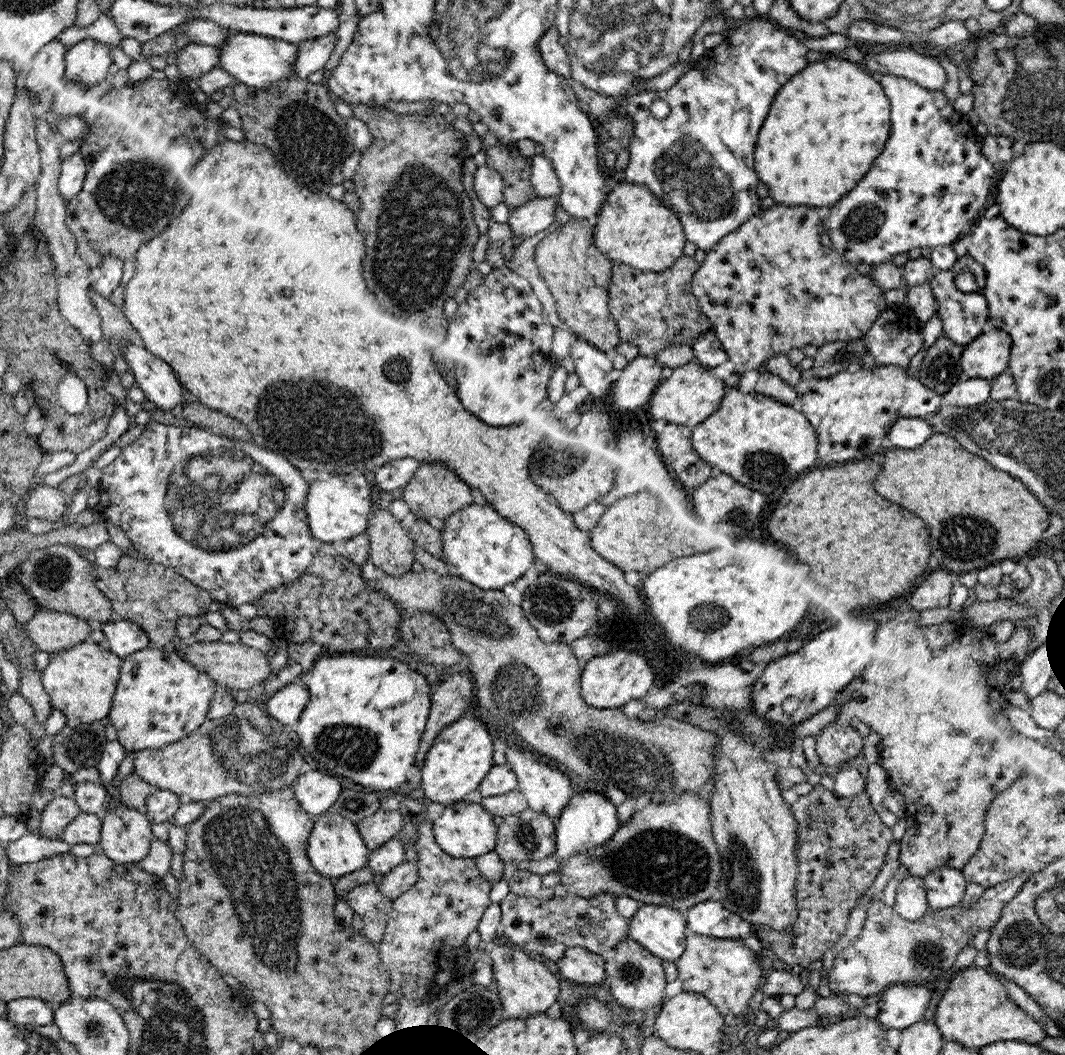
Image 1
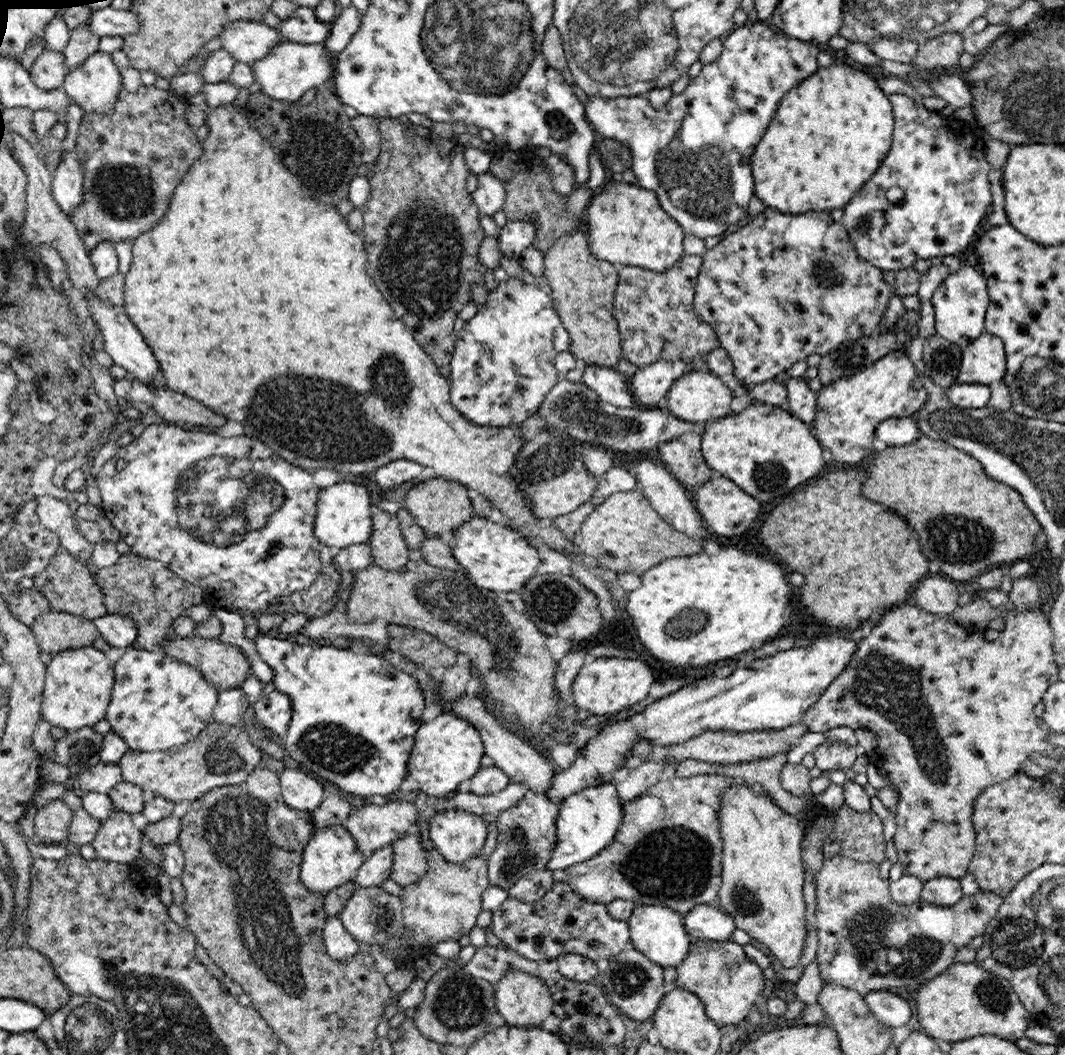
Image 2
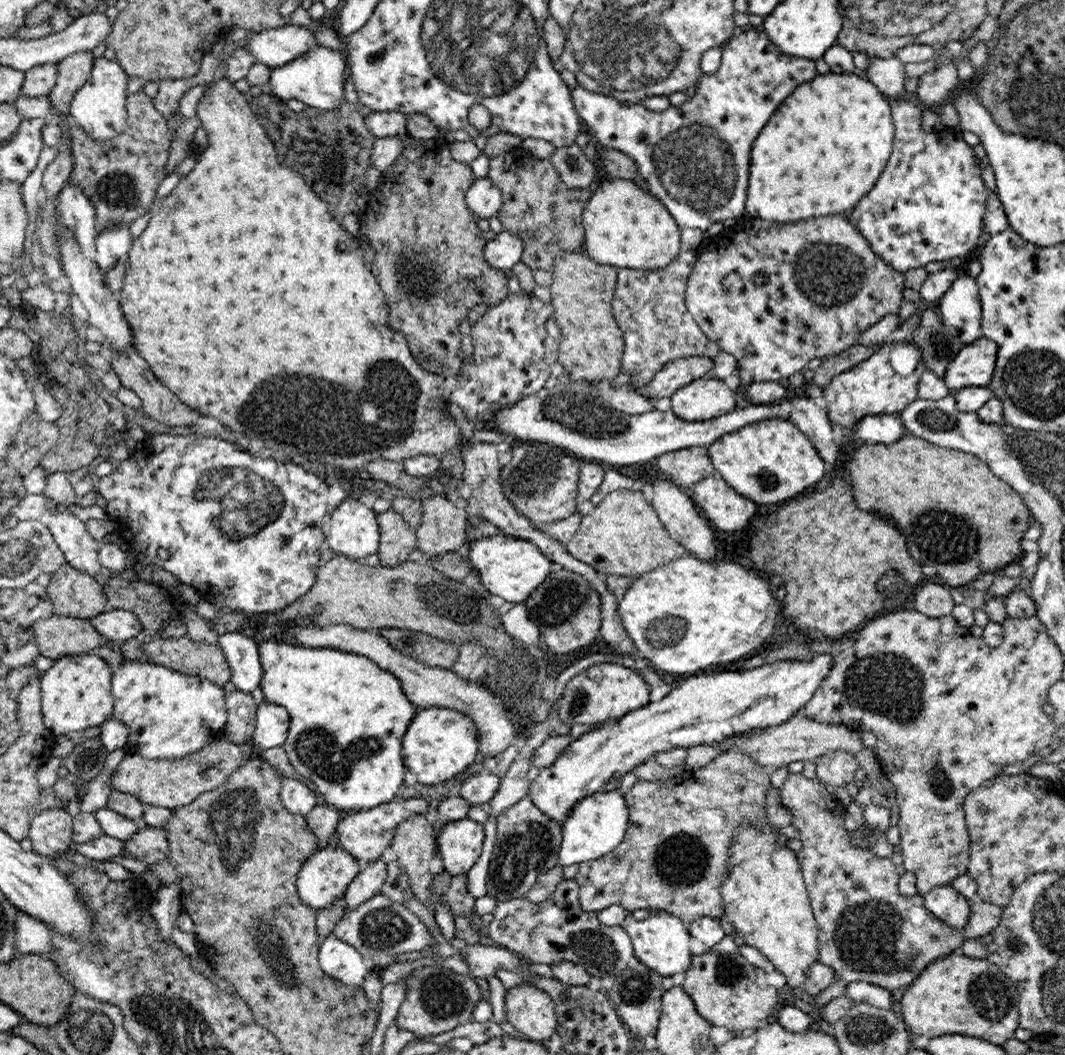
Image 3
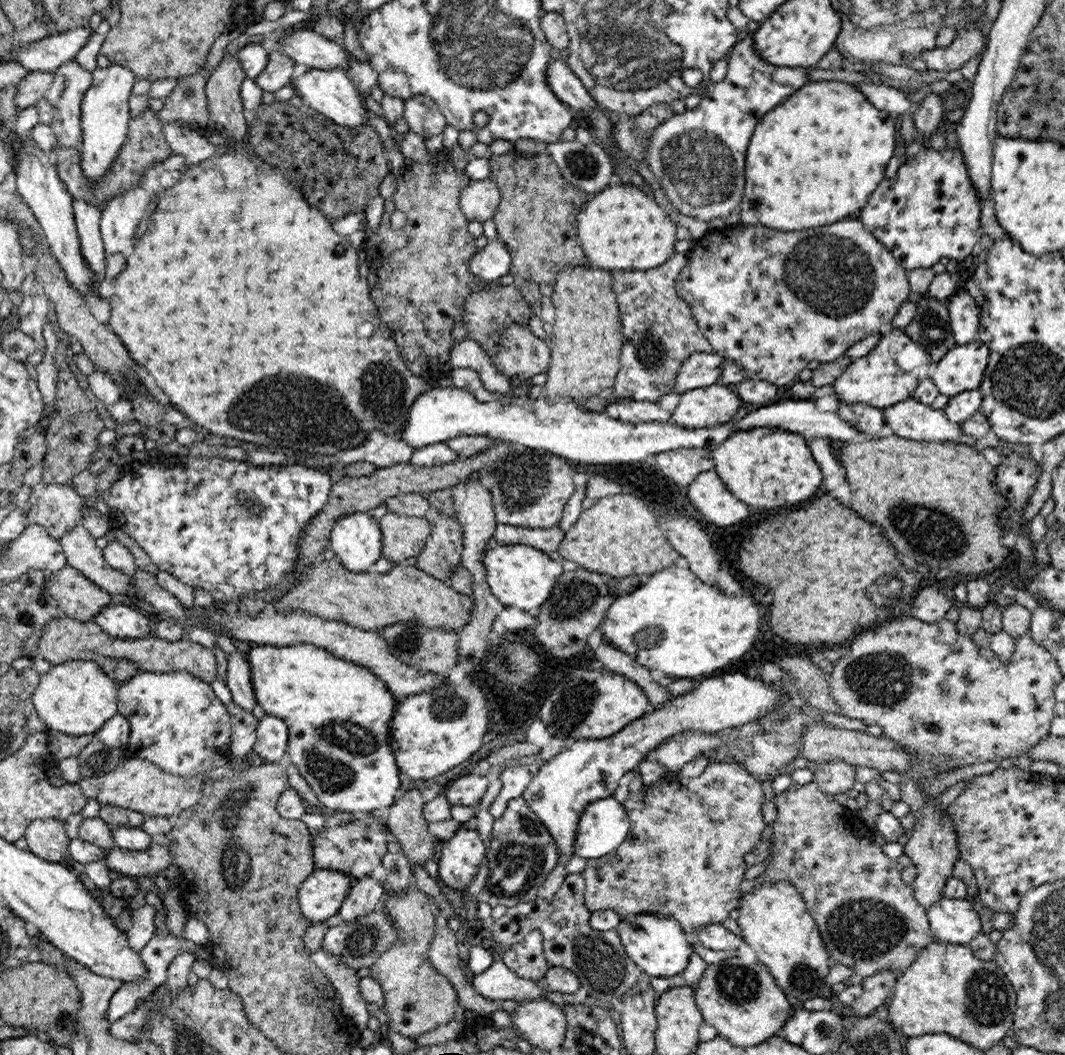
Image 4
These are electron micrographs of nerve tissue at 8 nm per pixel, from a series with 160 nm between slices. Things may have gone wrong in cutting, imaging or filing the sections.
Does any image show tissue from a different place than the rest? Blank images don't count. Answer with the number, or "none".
none

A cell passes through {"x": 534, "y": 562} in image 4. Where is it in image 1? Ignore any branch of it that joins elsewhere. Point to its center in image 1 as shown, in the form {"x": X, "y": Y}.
{"x": 483, "y": 546}

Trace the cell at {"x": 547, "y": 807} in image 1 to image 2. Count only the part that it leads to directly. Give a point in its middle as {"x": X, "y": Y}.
{"x": 520, "y": 762}

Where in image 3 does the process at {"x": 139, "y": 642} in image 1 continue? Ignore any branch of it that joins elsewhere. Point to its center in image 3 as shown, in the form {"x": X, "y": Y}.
{"x": 118, "y": 626}

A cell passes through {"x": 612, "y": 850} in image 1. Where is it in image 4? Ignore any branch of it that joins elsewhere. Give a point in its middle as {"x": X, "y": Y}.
{"x": 684, "y": 859}

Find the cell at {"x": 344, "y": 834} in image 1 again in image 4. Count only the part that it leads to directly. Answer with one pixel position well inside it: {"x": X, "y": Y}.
{"x": 323, "y": 895}

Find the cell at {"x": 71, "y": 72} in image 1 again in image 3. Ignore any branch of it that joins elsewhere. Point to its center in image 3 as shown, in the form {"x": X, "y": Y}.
{"x": 99, "y": 107}

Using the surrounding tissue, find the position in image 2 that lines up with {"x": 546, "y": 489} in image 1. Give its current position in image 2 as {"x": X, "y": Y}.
{"x": 542, "y": 486}

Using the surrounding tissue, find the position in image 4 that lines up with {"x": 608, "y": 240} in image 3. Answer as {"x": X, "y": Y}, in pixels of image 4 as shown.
{"x": 608, "y": 240}

